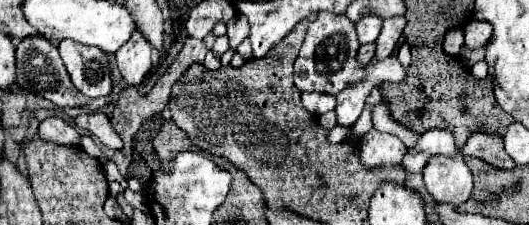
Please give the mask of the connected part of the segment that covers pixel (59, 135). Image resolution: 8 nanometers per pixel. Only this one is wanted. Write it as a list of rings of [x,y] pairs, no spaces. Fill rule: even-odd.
[[[48,117],[40,121],[40,125],[36,127],[36,135],[44,143],[56,143],[56,145],[78,145],[80,141],[80,133],[60,117]]]

